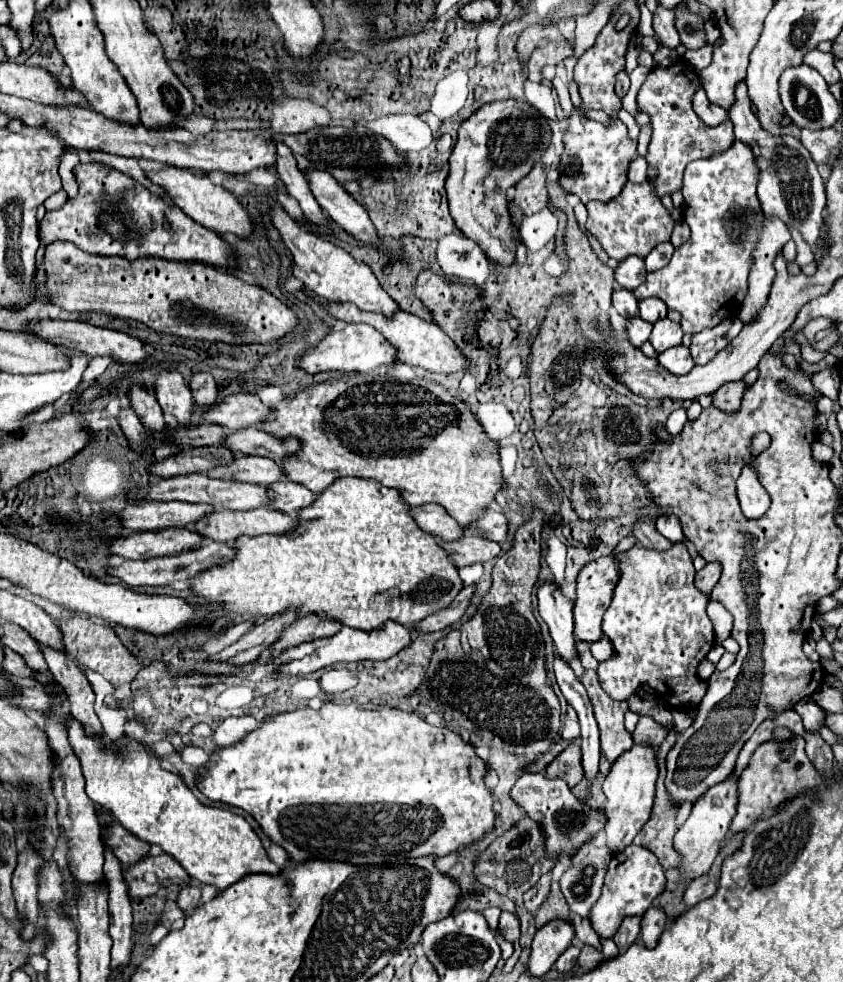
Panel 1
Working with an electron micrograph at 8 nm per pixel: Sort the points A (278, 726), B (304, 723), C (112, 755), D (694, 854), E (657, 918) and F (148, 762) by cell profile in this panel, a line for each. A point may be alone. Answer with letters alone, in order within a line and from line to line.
A B
C F
D
E

